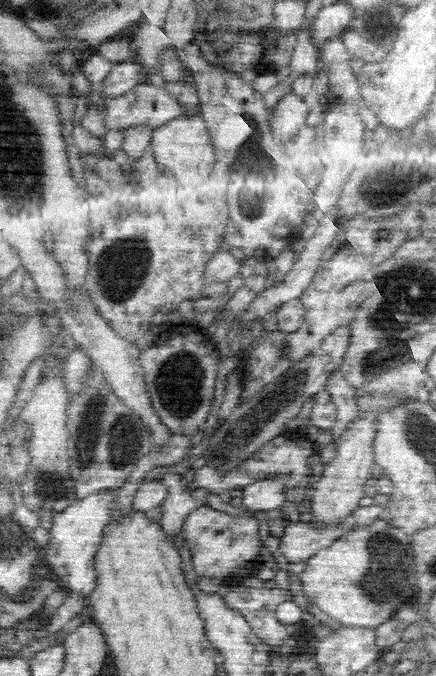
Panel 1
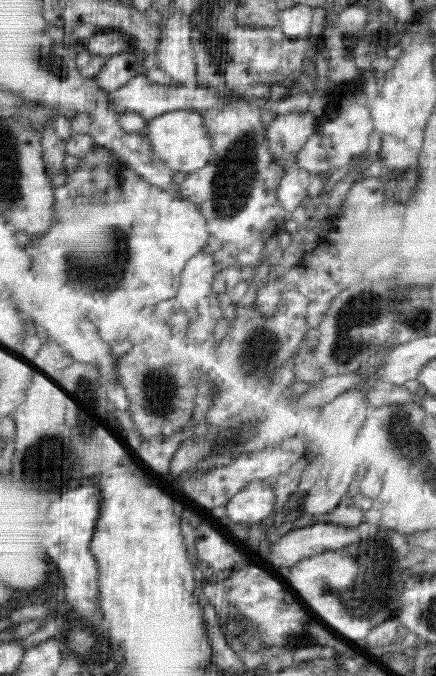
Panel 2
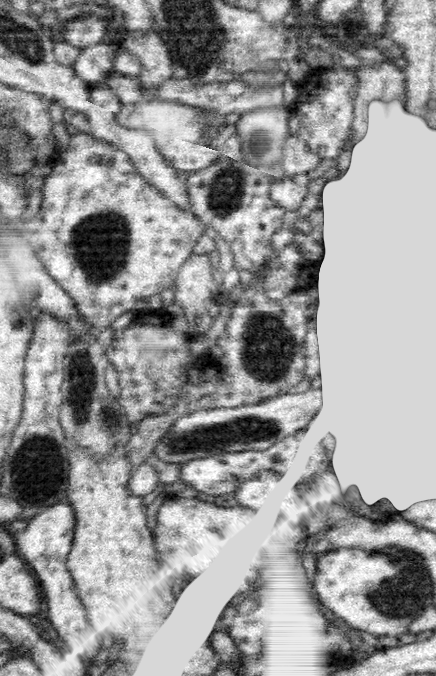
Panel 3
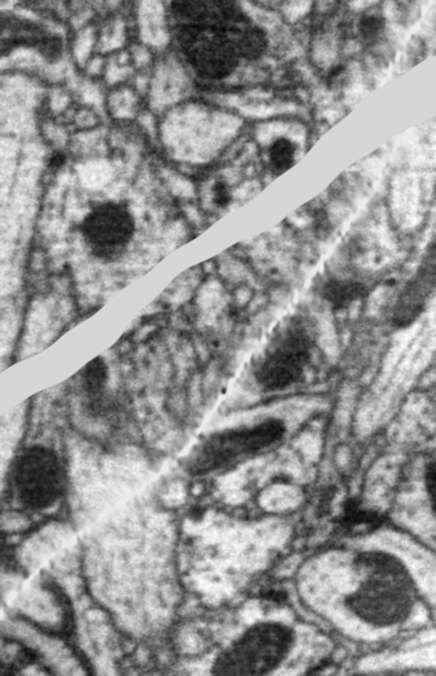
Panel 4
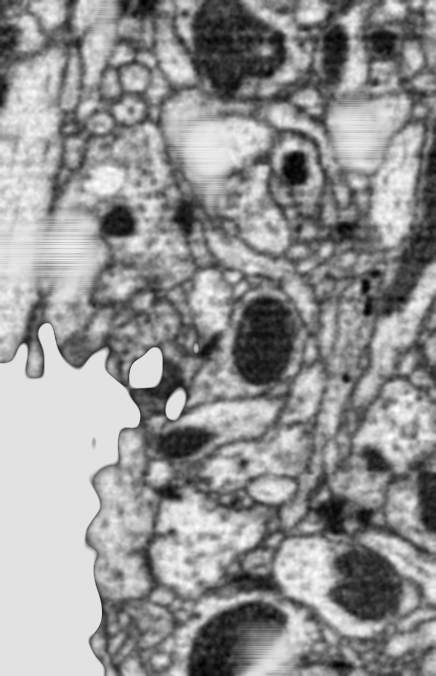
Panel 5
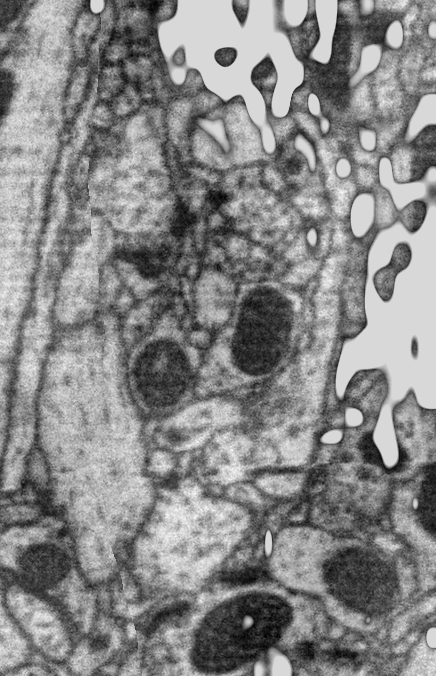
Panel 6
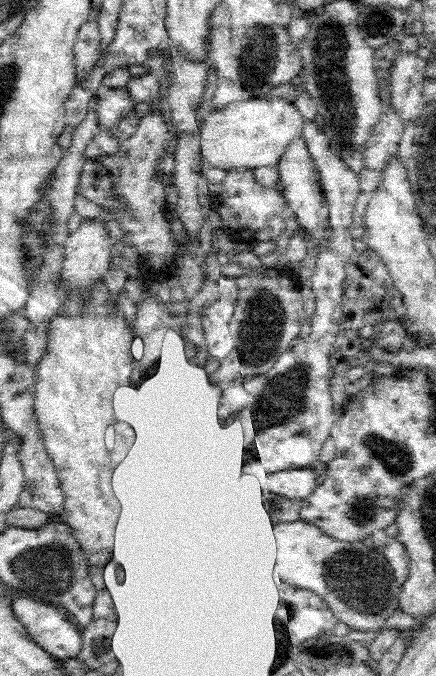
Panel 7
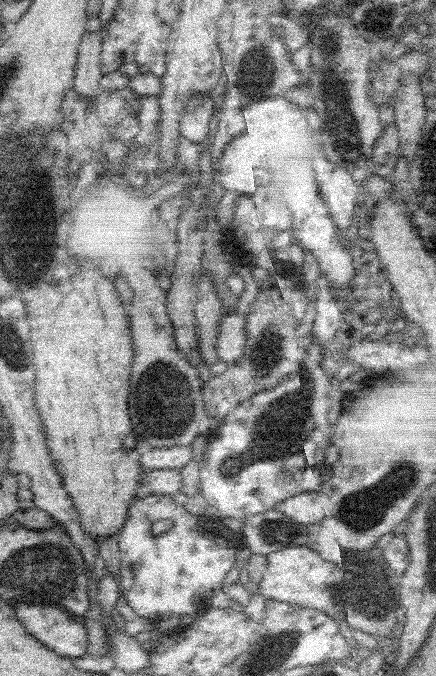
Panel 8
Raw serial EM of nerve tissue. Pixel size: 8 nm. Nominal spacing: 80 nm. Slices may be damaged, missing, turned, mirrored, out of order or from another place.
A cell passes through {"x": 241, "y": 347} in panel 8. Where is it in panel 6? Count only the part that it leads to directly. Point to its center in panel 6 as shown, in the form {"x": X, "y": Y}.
{"x": 214, "y": 292}

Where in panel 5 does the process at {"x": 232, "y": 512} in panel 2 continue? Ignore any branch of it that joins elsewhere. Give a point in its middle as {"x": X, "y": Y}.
{"x": 273, "y": 492}

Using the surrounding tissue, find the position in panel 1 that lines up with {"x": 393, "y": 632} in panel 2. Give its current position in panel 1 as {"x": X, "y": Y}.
{"x": 408, "y": 625}

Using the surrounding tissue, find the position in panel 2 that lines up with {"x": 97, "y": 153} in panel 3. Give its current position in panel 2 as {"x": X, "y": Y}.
{"x": 98, "y": 158}

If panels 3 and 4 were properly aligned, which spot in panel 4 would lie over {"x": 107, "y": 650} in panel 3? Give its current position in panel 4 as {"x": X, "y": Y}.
{"x": 121, "y": 668}

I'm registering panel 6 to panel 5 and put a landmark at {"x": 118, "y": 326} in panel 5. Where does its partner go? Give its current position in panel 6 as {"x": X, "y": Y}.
{"x": 117, "y": 317}

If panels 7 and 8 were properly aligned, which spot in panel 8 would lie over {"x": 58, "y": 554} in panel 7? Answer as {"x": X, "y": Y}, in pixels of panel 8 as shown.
{"x": 58, "y": 554}

